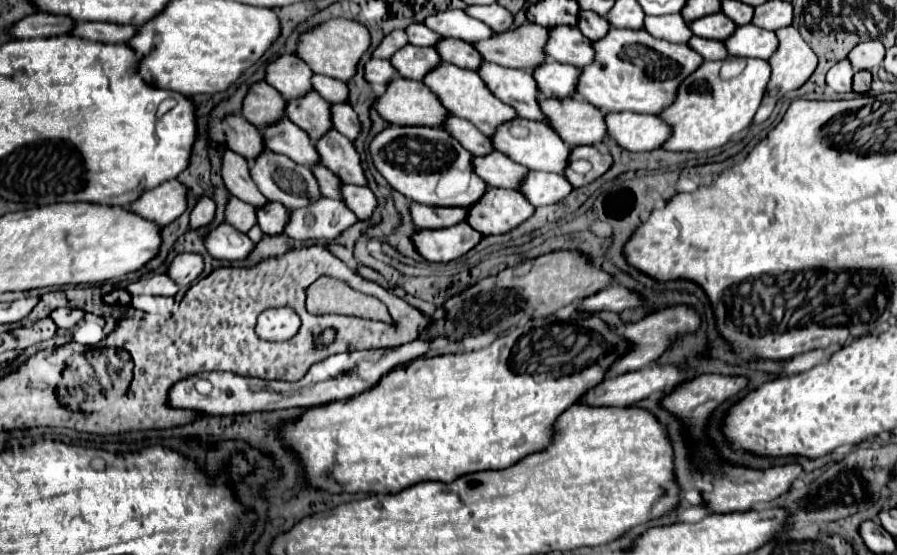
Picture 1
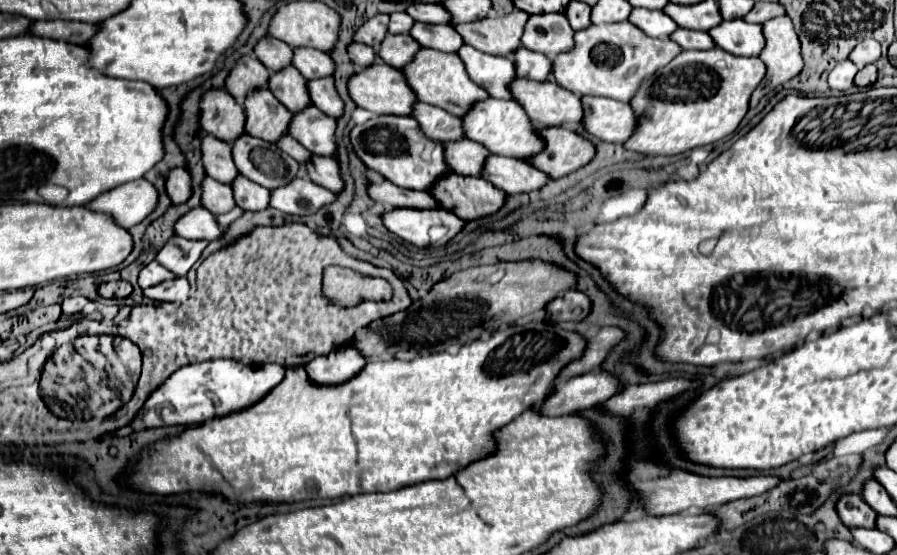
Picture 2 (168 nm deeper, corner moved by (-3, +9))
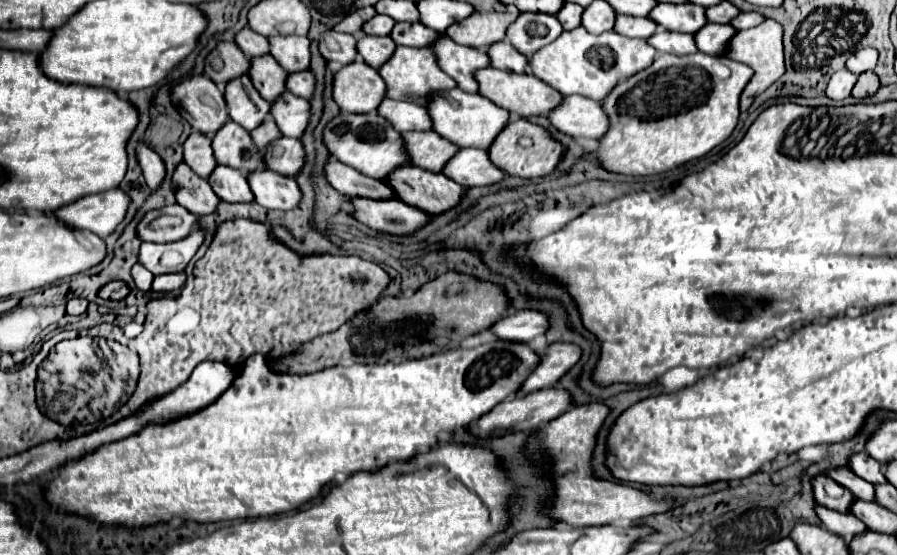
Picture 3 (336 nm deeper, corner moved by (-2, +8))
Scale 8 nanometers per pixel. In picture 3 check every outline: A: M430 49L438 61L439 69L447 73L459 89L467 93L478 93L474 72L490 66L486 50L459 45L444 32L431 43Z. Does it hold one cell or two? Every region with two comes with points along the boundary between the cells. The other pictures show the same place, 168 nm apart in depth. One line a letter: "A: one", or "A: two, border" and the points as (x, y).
A: one

